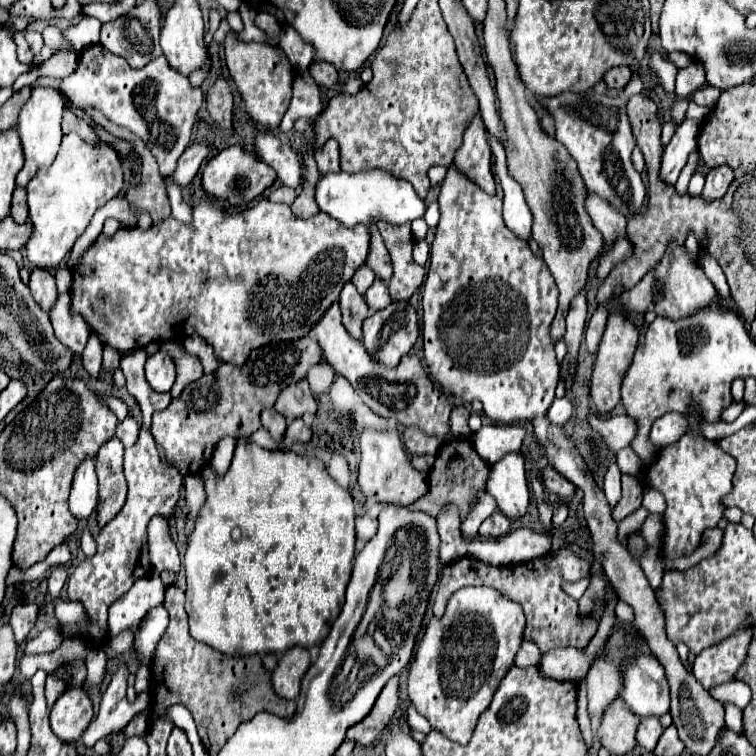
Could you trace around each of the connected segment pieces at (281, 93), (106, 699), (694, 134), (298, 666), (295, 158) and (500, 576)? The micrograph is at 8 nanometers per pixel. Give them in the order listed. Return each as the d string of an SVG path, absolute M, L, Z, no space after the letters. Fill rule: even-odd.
M230 30L224 40L224 54L228 70L236 80L236 86L246 102L246 110L252 116L252 120L266 128L278 128L292 100L292 82L294 82L294 66L290 64L284 50L280 50L278 46L272 48L270 44L242 42L238 34Z
M120 662L106 692L102 694L98 714L94 716L92 724L86 728L84 736L81 737L86 747L92 748L106 734L122 730L132 720L134 714L148 708L148 704L150 704L148 696L138 696L138 700L134 704L130 704L126 700L126 688L128 688L126 680L128 680L128 664Z
M686 118L680 124L680 128L674 132L674 136L672 136L670 144L666 146L664 156L662 156L660 176L662 176L664 182L674 184L678 180L678 174L684 168L684 164L688 160L688 154L696 150L700 130L702 130L702 122L700 120Z
M290 648L282 654L278 666L272 672L272 688L286 700L296 700L300 692L300 680L310 666L310 654L306 648Z
M258 134L256 150L258 150L260 158L276 170L282 184L292 186L292 188L302 186L302 182L304 182L302 180L302 172L304 172L302 160L288 144L284 144L280 138L276 138L272 134Z
M564 544L558 550L548 552L542 558L536 558L534 568L530 564L512 564L512 568L510 566L496 568L496 566L484 564L476 558L464 556L442 568L438 594L434 600L434 616L436 618L444 616L448 598L462 586L492 586L500 594L510 596L510 600L514 600L522 606L522 610L526 614L524 636L534 638L534 642L540 646L540 650L554 650L554 648L566 648L566 646L584 648L598 630L598 618L594 620L592 616L582 616L578 610L578 602L562 590L562 582L564 580L576 582L588 574L590 574L588 560L582 558L580 554L576 554L568 544Z

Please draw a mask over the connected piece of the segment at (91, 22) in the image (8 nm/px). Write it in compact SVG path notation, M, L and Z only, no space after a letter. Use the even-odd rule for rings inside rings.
M84 16L78 24L68 28L64 36L72 42L72 46L80 52L92 44L98 44L98 32L100 32L100 20L92 16Z

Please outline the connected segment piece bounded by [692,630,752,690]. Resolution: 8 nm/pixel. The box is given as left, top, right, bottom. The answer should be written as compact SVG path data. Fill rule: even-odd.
M740 630L736 632L736 636L724 640L724 644L700 652L700 656L696 656L692 666L696 680L706 690L736 680L738 670L746 662L750 642L752 642L752 630Z

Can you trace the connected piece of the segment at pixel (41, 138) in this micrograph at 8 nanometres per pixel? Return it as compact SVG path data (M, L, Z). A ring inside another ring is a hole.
M32 88L32 96L20 110L20 120L18 120L18 134L24 150L24 166L16 178L18 186L26 186L38 168L52 164L52 160L56 158L62 140L62 126L60 126L62 110L64 110L64 100L56 88Z

